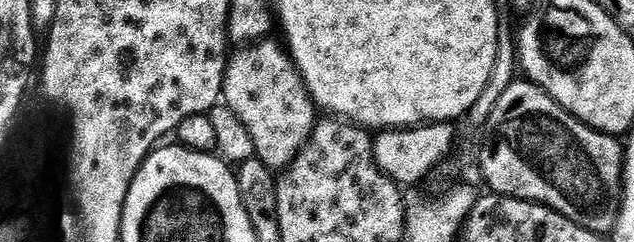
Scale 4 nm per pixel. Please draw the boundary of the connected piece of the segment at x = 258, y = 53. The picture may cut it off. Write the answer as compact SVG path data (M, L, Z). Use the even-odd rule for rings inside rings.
M273 38L260 39L249 46L239 47L238 53L231 55L226 61L226 77L222 83L224 104L230 108L231 114L247 128L255 144L257 159L263 160L271 170L289 169L290 163L298 157L301 148L305 148L316 123L316 105L314 97L306 89L303 78L294 63L291 53Z

